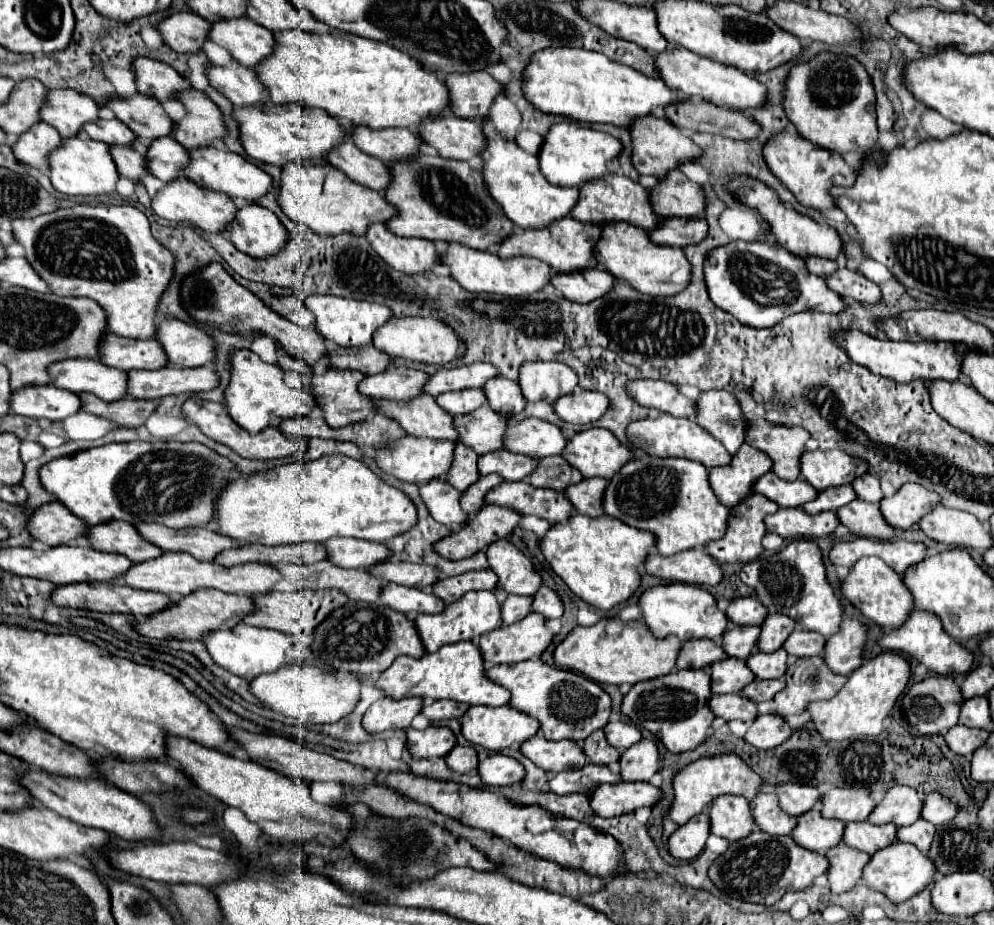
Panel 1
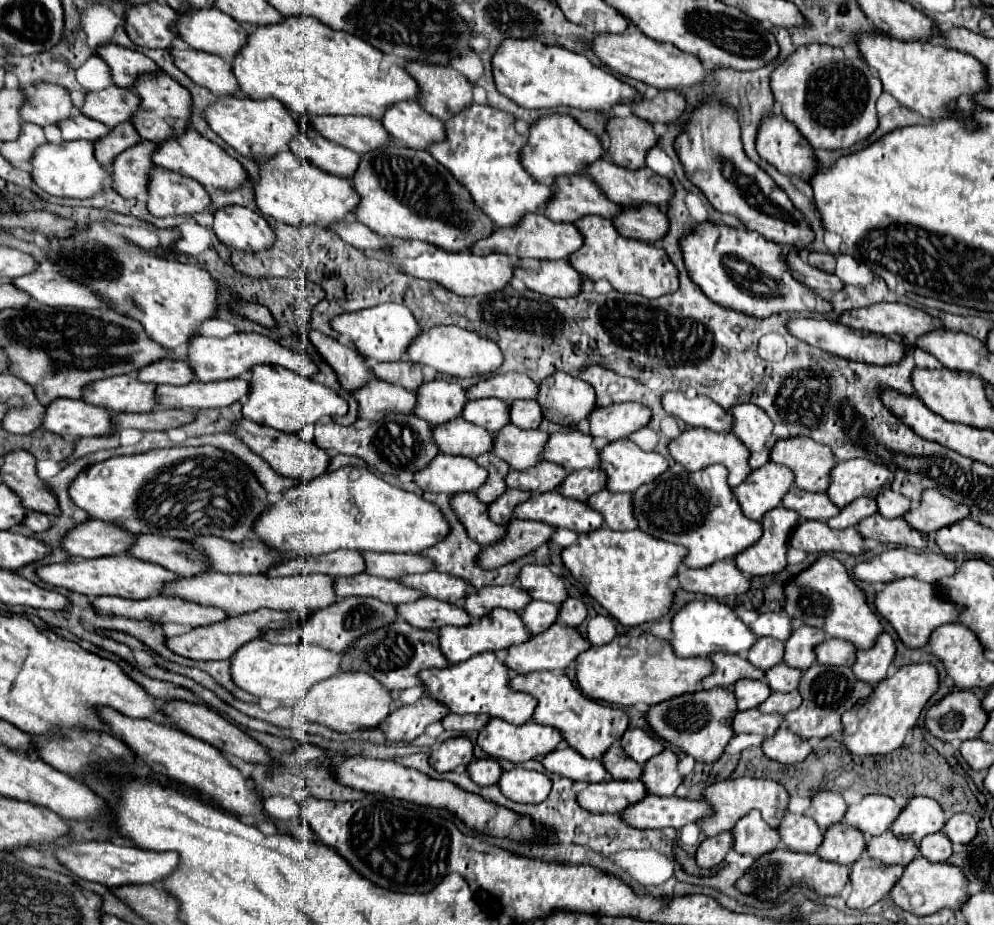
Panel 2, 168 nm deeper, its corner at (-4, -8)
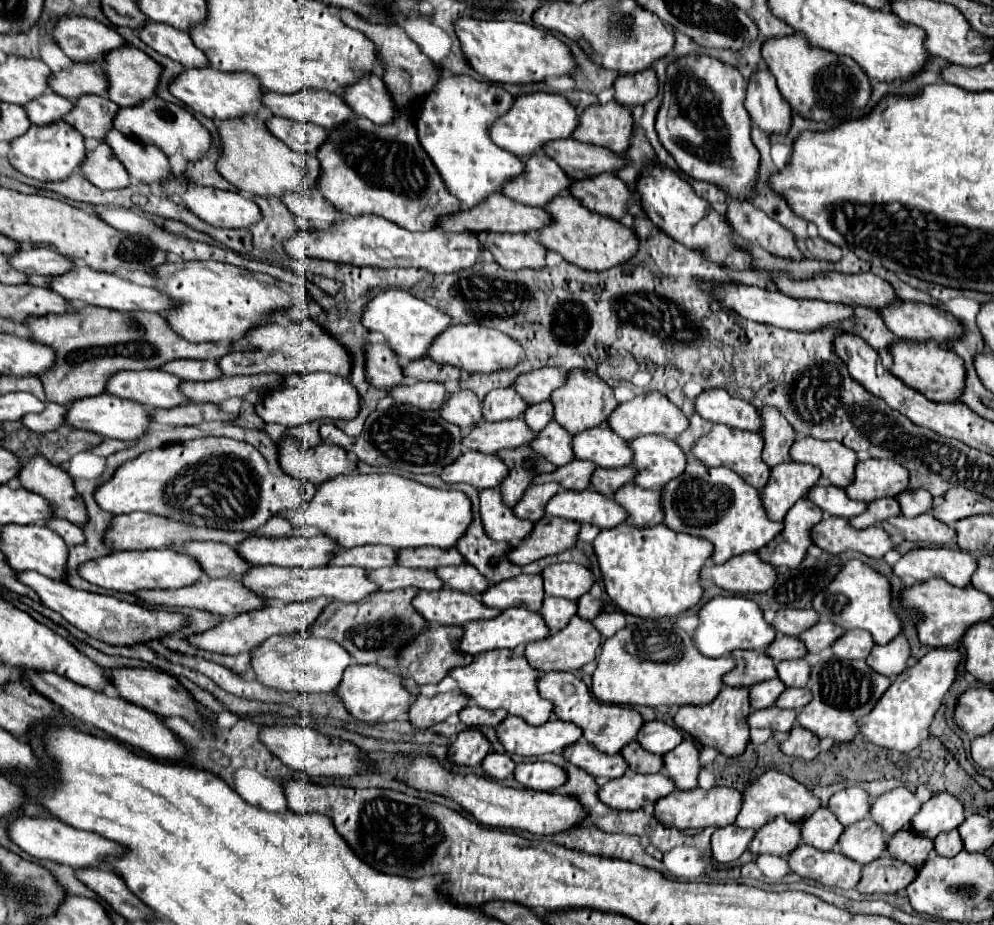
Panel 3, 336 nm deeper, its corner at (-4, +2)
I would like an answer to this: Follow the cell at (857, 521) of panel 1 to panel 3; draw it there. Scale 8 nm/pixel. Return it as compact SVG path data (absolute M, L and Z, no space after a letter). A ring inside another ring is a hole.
M928 513L912 517L912 519L898 515L880 523L880 527L890 535L900 535L902 539L920 541L920 543L944 545L944 543L952 543L956 537L956 531L952 527L948 527L946 523L940 523Z

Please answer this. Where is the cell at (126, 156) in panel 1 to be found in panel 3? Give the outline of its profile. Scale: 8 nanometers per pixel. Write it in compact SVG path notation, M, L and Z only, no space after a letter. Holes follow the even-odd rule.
M86 95L84 99L76 99L76 111L70 111L68 119L64 121L78 129L86 139L104 141L104 137L112 129L112 121L118 109L120 107L108 97Z

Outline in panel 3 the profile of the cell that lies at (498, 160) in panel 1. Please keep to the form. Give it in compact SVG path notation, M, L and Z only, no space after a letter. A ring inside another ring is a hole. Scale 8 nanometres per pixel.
M466 75L442 77L432 95L420 101L416 111L418 139L436 163L444 183L448 183L448 191L464 203L464 209L480 205L492 193L500 193L508 181L526 171L522 159L500 149L490 139L492 123L506 115L512 109L512 103L514 97L500 85L474 81Z

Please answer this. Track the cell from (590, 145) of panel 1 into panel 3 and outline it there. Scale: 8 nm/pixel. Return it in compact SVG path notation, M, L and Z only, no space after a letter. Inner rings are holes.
M532 93L518 97L514 101L512 111L506 117L500 117L498 123L492 125L492 141L500 145L502 149L510 151L516 157L530 157L544 151L544 145L548 141L556 139L570 139L580 123L580 117L574 109L574 105L564 95L554 93Z

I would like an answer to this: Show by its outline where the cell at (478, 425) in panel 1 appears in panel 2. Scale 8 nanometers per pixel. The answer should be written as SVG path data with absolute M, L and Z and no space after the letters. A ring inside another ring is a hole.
M508 423L496 433L494 453L502 457L512 469L530 469L542 461L542 451L550 433L546 431L524 431Z

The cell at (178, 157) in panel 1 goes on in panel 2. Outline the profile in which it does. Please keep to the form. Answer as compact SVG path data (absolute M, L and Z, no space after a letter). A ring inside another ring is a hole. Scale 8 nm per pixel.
M142 141L136 147L130 147L120 153L120 157L116 157L116 161L112 163L112 189L118 195L132 199L146 191L148 173L154 167L152 149L156 149L156 143Z

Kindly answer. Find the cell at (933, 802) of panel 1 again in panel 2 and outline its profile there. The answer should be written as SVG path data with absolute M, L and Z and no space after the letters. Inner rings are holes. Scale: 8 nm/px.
M958 813L946 821L944 833L950 837L950 841L954 845L968 845L968 843L972 843L972 839L976 839L978 825L976 825L976 819L972 815Z

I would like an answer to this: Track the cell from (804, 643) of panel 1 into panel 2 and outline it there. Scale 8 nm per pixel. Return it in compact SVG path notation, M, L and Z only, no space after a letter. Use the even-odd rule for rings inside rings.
M828 639L816 647L816 659L824 665L848 665L856 663L856 647L850 641Z

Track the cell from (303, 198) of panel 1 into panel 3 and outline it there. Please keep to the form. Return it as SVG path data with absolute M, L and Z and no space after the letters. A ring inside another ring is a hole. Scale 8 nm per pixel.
M248 119L248 123L220 123L220 137L222 155L218 161L218 171L240 191L250 191L264 199L280 199L288 191L318 187L318 159L306 153L300 155L292 151L286 143L276 139L258 119Z

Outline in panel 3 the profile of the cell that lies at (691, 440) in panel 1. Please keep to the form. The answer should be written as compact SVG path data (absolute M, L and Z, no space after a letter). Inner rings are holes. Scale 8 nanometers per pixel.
M714 425L712 431L708 431L706 435L702 435L694 445L692 445L692 455L702 461L706 467L718 467L724 465L728 469L732 469L734 473L738 473L748 485L760 489L764 487L764 481L768 479L770 467L762 463L762 439L758 433L754 431L740 431L740 429L732 429L728 425Z

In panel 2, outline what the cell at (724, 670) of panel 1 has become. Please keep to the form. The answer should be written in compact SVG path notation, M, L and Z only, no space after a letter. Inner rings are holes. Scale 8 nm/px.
M742 679L734 685L734 693L738 699L738 709L748 711L748 709L756 709L760 703L764 703L772 691L764 681Z

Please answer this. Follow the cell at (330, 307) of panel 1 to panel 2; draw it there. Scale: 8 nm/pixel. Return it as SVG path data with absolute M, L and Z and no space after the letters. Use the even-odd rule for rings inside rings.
M382 303L370 309L360 309L356 313L346 313L332 319L332 327L340 335L348 335L354 341L354 347L364 353L368 361L400 361L412 341L422 333L422 327L416 323L416 317L406 305Z

